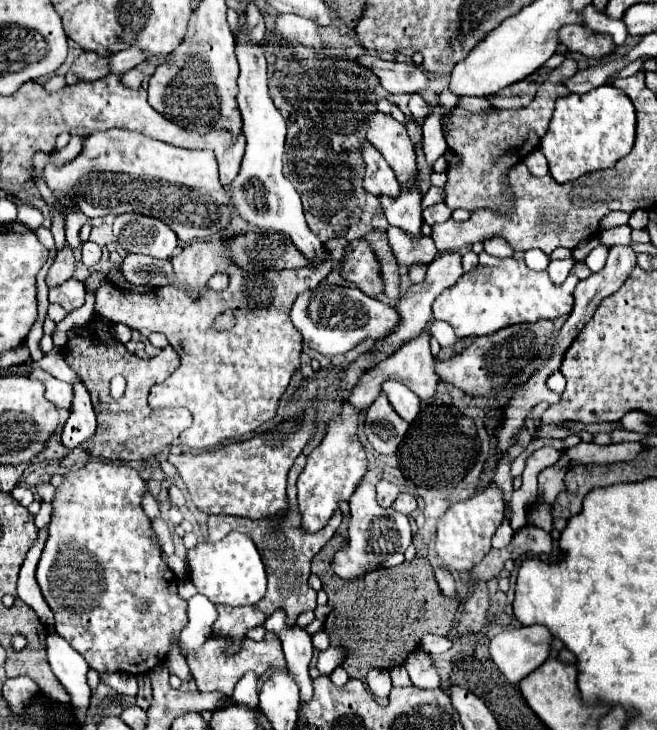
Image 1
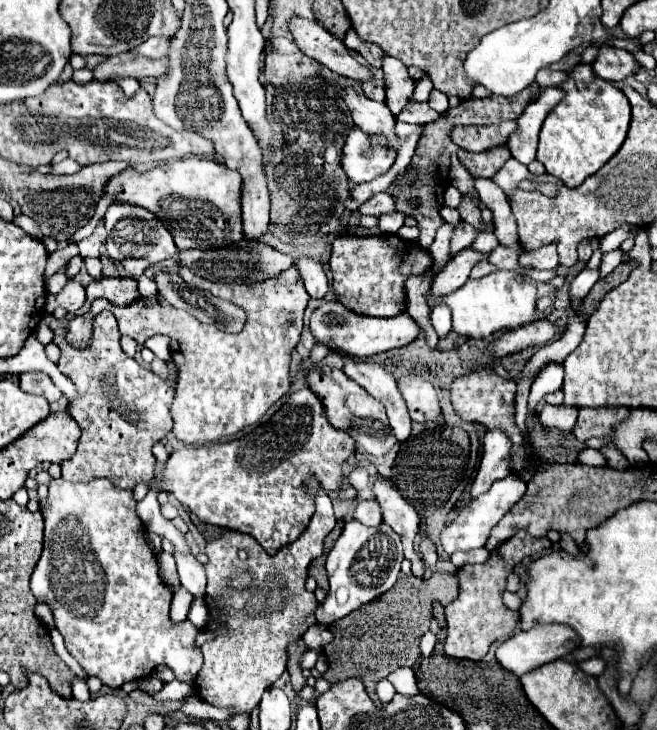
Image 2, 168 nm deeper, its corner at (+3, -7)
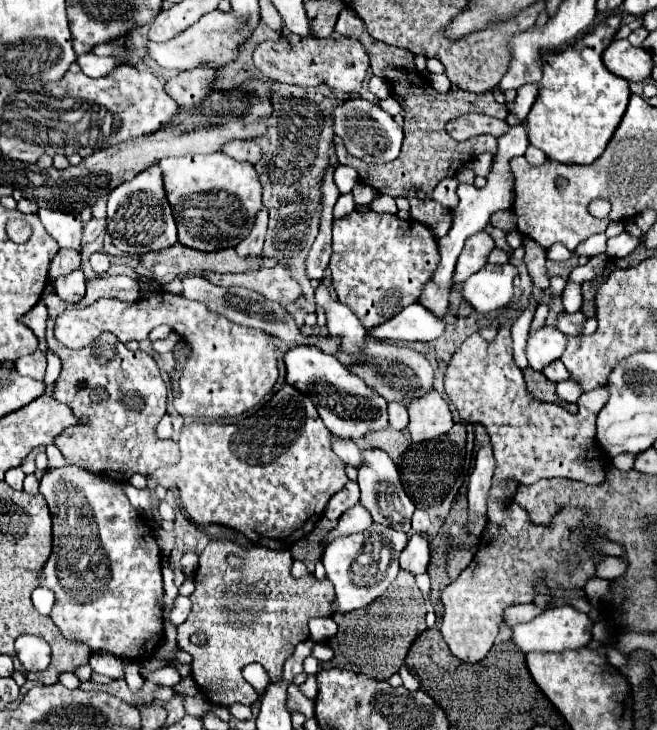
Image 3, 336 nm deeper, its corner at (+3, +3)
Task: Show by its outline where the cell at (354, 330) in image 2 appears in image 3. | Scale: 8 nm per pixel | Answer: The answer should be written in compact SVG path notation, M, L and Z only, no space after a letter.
M422 304L406 306L392 320L368 330L378 340L408 340L408 342L430 342L444 334L446 322Z

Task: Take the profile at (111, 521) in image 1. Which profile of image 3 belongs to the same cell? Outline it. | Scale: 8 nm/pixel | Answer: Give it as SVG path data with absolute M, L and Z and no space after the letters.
M64 466L44 472L40 494L48 502L54 524L52 554L40 574L40 584L56 594L56 602L50 612L52 622L64 638L78 640L90 646L92 652L108 652L124 660L142 660L142 656L144 660L150 658L162 642L164 630L160 548L148 524L128 502L122 484L76 466Z

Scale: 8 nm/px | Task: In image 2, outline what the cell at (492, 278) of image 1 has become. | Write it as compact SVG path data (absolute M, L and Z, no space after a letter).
M496 270L478 280L468 278L466 284L456 292L442 298L428 296L426 300L430 310L434 310L440 302L446 304L452 312L452 330L458 336L466 336L466 338L488 338L502 328L518 328L522 324L534 322L538 316L536 284L528 276L508 270Z

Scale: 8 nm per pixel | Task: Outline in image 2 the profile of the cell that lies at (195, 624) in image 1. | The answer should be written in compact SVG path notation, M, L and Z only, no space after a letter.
M196 598L196 600L192 602L188 620L190 620L198 630L204 630L204 628L206 628L206 622L210 620L210 610L208 610L208 604L206 604L204 598Z

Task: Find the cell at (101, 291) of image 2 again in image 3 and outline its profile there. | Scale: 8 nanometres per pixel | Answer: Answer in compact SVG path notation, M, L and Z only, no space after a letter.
M106 276L106 278L92 278L86 282L86 296L78 302L78 304L68 304L64 300L60 300L56 294L48 294L44 296L44 302L48 306L48 330L46 330L46 340L48 340L48 348L60 358L62 362L62 372L54 384L54 392L52 398L56 398L58 402L64 402L70 406L70 410L76 416L86 416L88 424L82 426L70 426L68 430L62 430L54 444L60 448L62 456L68 460L68 464L86 464L86 468L94 474L100 476L110 476L112 480L126 484L132 474L144 474L150 476L154 470L162 468L162 466L172 466L178 464L180 460L180 450L178 444L174 440L160 440L156 436L156 424L160 422L160 418L166 414L166 396L168 396L168 388L160 376L160 370L154 362L154 358L142 350L128 350L114 334L110 332L102 332L90 346L80 348L80 350L72 350L62 346L56 336L54 336L54 322L56 316L60 316L64 310L68 308L86 308L90 304L94 304L100 298L118 298L122 302L136 302L140 296L138 290L138 282L128 278L128 276Z

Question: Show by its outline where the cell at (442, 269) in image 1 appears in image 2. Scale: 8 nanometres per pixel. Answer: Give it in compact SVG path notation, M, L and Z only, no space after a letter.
M472 248L462 250L460 254L450 258L448 264L434 276L430 284L430 294L450 294L458 290L468 280L472 266L484 258L488 258L488 254L476 252Z

